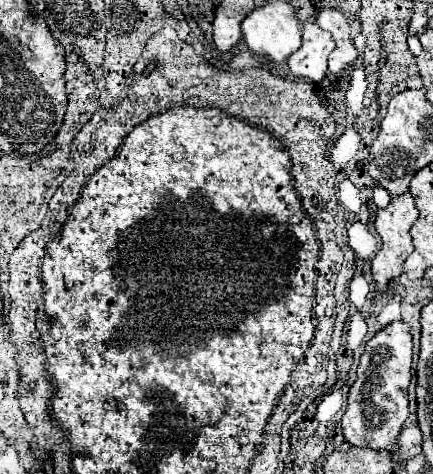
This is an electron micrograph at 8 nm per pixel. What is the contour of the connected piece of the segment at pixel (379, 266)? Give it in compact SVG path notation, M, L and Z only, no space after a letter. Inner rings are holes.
M409 192L405 196L393 198L387 208L383 208L383 210L377 212L375 230L381 236L381 250L373 258L371 272L373 272L373 280L377 284L377 292L379 294L387 290L387 286L389 286L389 282L393 278L397 278L397 276L403 274L403 262L413 252L413 240L411 240L409 230L411 230L411 226L413 226L415 220L417 220L417 208L415 208L415 202L413 202L413 198L411 198Z

